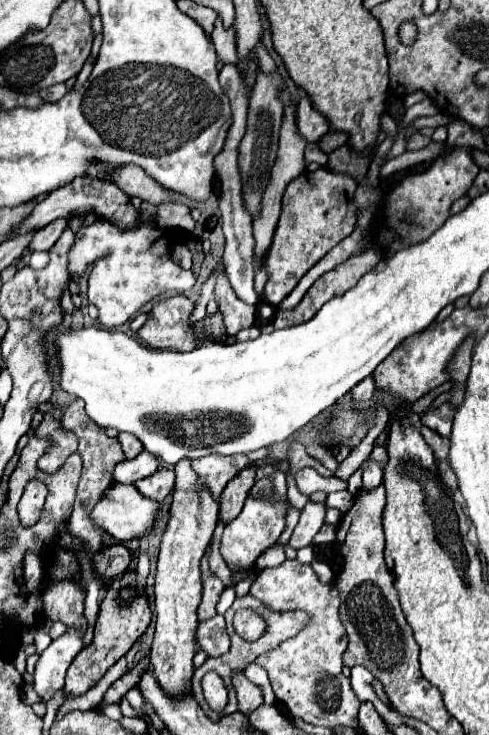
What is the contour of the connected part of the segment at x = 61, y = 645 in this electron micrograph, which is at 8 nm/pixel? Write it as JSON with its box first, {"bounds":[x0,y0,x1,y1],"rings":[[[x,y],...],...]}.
{"bounds":[33,628,85,702],"rings":[[[69,628],[63,636],[51,642],[51,646],[39,656],[35,666],[33,688],[43,702],[49,702],[57,690],[63,688],[65,672],[77,652],[85,648],[85,630]]]}

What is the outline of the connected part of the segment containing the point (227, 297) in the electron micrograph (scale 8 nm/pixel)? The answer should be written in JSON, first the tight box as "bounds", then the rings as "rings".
{"bounds":[215,276,257,336],"rings":[[[219,276],[217,284],[215,284],[215,298],[219,302],[219,310],[225,316],[225,328],[229,336],[235,336],[239,330],[243,328],[251,328],[255,324],[255,316],[257,316],[257,308],[241,302],[233,288],[229,286],[227,276]]]}

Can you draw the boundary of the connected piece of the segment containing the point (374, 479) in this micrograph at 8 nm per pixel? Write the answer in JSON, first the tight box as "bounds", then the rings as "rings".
{"bounds":[359,456,383,488],"rings":[[[371,456],[359,466],[359,470],[363,470],[363,486],[365,488],[375,488],[381,484],[383,480],[383,466],[379,462],[375,462]]]}

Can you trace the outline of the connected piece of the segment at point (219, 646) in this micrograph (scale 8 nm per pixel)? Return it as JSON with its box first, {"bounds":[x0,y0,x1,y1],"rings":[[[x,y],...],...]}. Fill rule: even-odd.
{"bounds":[197,615,229,658],"rings":[[[216,615],[211,620],[200,622],[197,629],[201,649],[207,652],[209,658],[223,656],[229,652],[229,636],[225,630],[225,618]]]}

